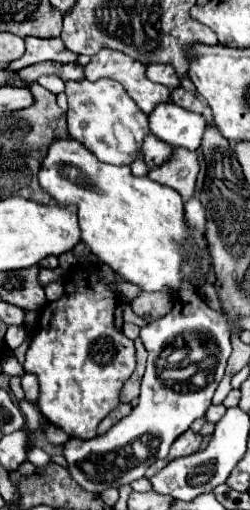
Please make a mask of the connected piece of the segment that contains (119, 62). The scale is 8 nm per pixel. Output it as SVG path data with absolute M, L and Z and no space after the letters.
M103 47L97 55L91 57L91 61L85 65L85 79L97 81L101 77L119 81L137 107L141 107L145 113L151 113L157 103L169 101L169 89L149 81L145 77L145 65L131 59L123 51Z

